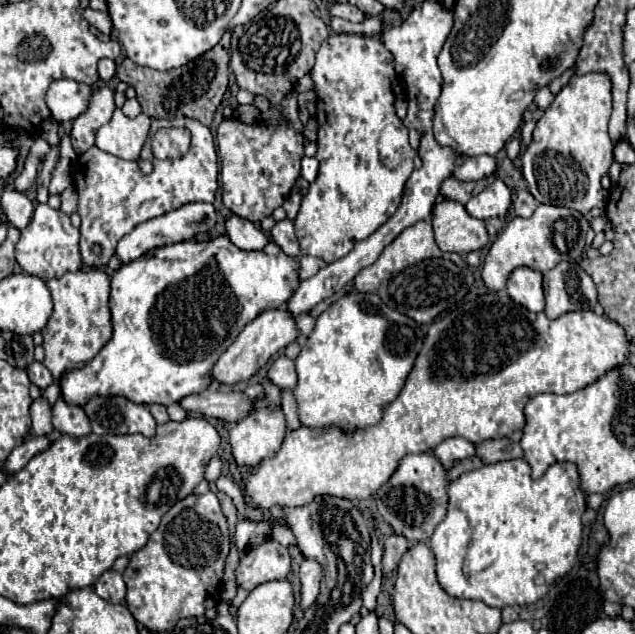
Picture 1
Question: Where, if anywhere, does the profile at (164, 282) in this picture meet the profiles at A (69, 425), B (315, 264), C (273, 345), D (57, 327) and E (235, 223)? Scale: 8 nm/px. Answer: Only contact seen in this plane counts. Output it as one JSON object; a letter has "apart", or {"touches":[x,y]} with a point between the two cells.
{"A":{"touches":[70,404]},"B":{"touches":[297,270]},"C":{"touches":[236,337]},"D":{"touches":[106,341]},"E":{"touches":[241,248]}}

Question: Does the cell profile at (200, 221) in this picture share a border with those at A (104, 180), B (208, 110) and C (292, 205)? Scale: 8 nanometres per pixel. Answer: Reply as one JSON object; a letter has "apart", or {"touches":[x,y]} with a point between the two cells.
{"A":{"touches":[149,220]},"B":"apart","C":"apart"}

